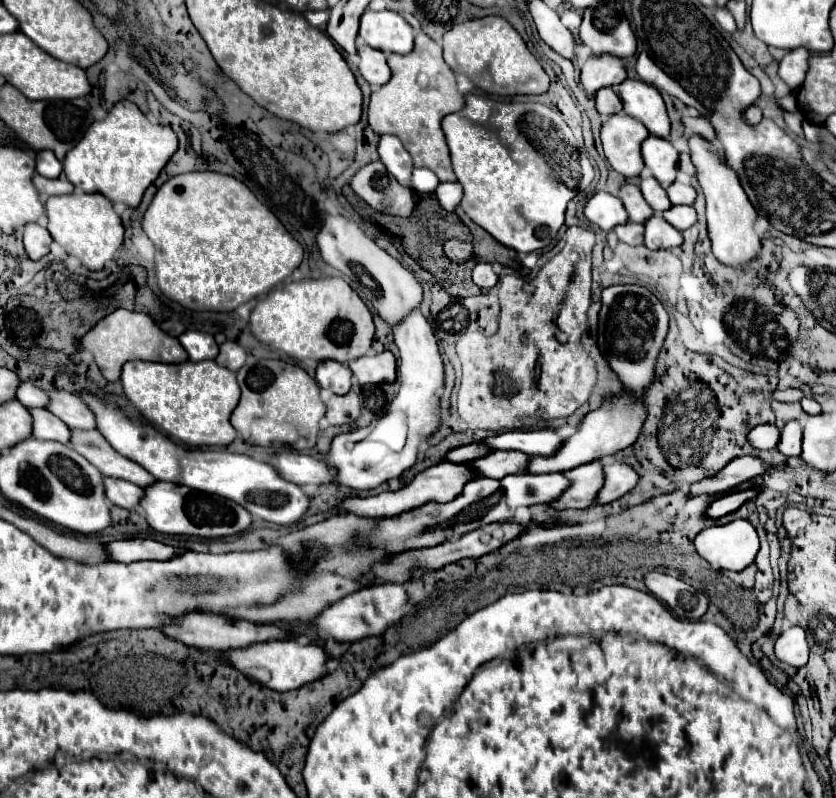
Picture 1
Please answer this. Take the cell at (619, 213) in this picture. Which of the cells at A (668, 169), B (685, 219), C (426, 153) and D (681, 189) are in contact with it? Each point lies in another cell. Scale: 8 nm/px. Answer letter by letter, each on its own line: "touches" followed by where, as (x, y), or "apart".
A: apart
B: apart
C: apart
D: apart

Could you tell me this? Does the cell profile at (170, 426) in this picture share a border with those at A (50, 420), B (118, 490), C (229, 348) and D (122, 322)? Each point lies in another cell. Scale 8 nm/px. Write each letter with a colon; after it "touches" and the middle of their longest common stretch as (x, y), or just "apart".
A: apart
B: apart
C: touches (224, 367)
D: touches (149, 361)

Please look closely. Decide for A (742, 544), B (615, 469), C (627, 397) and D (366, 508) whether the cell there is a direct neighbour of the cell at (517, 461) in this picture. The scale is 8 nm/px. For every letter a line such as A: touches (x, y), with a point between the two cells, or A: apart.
A: apart
B: apart
C: touches (528, 464)
D: touches (477, 469)

